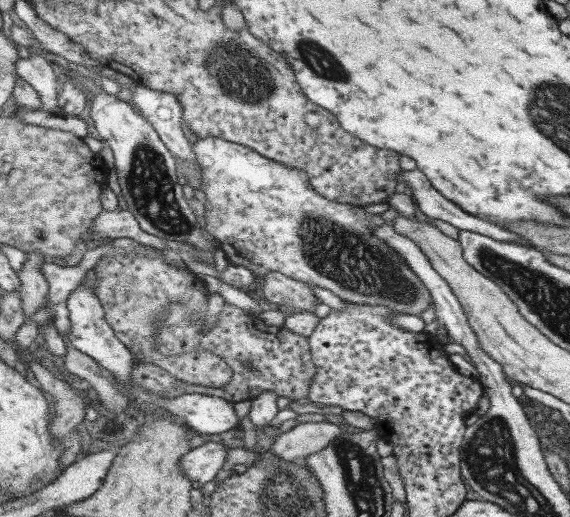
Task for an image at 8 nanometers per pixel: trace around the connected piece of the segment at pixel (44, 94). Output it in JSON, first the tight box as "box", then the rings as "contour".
{"box":[16,55,59,112],"contour":[[[40,55],[22,58],[16,62],[18,76],[30,82],[40,94],[42,109],[55,112],[59,108],[59,80],[53,66]]]}

